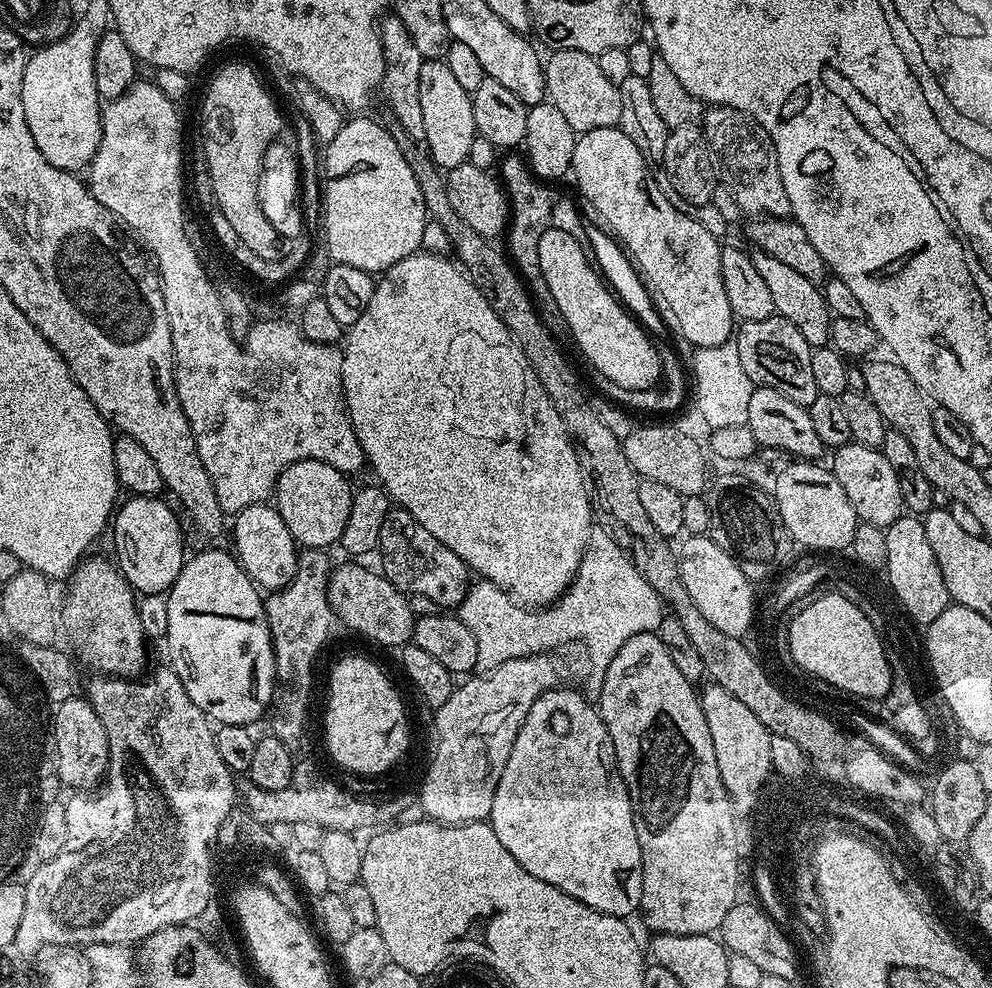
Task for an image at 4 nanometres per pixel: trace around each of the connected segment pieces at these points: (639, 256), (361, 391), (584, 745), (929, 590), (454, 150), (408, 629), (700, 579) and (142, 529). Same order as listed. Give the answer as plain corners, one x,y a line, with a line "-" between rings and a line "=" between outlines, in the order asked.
618,126
585,132
574,146
570,172
573,177
576,175
581,194
605,220
600,219
634,261
659,303
668,307
666,312
674,328
676,323
693,349
731,341
734,317
726,299
726,286
722,286
721,241
675,208
648,171
648,161
=
421,250
414,256
402,258
402,262
390,266
376,280
376,289
370,302
361,310
358,322
347,329
342,344
344,405
348,408
352,429
362,446
367,463
370,468
372,464
377,478
381,480
377,481
388,493
393,505
412,514
434,538
458,554
479,579
498,585
516,603
530,608
550,606
572,585
588,539
592,536
594,517
592,501
588,498
588,485
578,466
574,446
566,434
566,426
562,426
562,418
558,410
554,410
554,402
550,402
546,390
542,390
534,370
524,360
524,355
506,330
502,318
494,314
488,299
476,289
467,275
451,259
443,259
446,259
443,255
=
557,686
551,688
549,692
540,693
534,706
530,706
530,714
526,714
518,730
518,738
514,738
514,750
510,750
510,758
506,758
506,770
502,770
502,778
498,778
498,790
494,790
490,823
494,834
498,834
498,842
502,842
502,846
506,846
506,850
510,850
510,854
514,854
518,863
534,878
542,878
542,882
570,894
570,898
578,898
578,902
594,910
628,918
631,917
631,912
635,913
639,909
642,898
642,850
638,846
638,830
634,830
630,794
626,790
624,779
620,777
614,746
610,742
610,734
602,722
599,711
585,700
579,691
571,692
564,687
=
902,514
886,529
885,536
886,548
890,552
889,576
900,600
904,600
907,612
912,612
912,617
919,620
929,620
946,610
950,597
938,558
934,558
934,550
930,550
930,542
926,542
923,519
916,514
=
444,59
424,61
422,74
418,74
418,98
422,98
422,119
426,125
423,143
432,156
432,161
441,170
467,164
470,145
478,134
472,97
469,92
462,90
461,84
454,79
454,74
=
337,563
328,579
328,601
332,615
340,620
352,632
381,644
384,648
399,649
412,638
412,621
414,619
408,605
409,597
404,595
379,571
371,572
363,568
363,563
=
705,534
688,536
685,544
678,548
680,577
682,586
686,586
694,606
710,621
710,626
724,628
728,632
741,632
748,624
749,613
758,611
753,581
740,569
740,564
718,542
=
135,494
129,495
127,499
125,504
123,501
115,509
110,524
112,544
116,547
115,563
120,573
127,578
128,585
137,593
145,596
167,593
178,578
186,559
180,520
172,513
173,505
163,504
163,499

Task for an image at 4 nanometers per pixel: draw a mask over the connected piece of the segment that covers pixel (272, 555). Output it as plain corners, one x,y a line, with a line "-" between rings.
265,502
254,506
246,506
246,510
235,513
233,520
236,521
233,524
231,521
230,524
233,544
231,547
234,549
236,559
244,567
245,574
252,579
257,588
267,590
269,593
278,592
281,588
286,587
294,578
298,545
296,539
290,534
290,530
286,530
286,522
282,522
282,514
278,514
278,510
271,503

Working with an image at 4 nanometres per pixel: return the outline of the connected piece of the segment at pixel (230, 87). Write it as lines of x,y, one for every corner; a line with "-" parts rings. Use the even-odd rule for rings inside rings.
228,64
220,68
212,76
208,84
208,93
204,96
204,152
202,159
208,164
208,179
212,182
214,203
226,214
226,222
238,234
242,246
246,250
254,250
258,258
277,260
288,255
289,241
274,230
266,220
259,205
258,184
260,171
263,168
263,158
267,148
278,140
280,127
284,120
280,117
280,108
274,97
268,93
266,85
260,81
260,76
248,64

